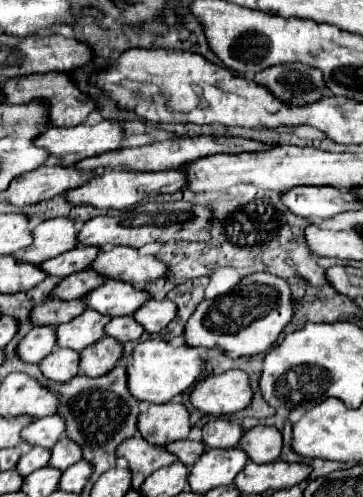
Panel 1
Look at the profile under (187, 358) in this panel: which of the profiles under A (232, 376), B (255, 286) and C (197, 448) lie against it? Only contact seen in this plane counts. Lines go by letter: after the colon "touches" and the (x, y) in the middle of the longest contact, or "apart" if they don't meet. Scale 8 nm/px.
A: touches (198, 380)
B: touches (193, 347)
C: apart

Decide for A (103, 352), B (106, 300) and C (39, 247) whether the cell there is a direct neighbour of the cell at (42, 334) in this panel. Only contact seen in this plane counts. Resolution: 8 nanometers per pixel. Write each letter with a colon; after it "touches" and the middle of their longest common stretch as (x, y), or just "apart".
A: apart
B: apart
C: apart

